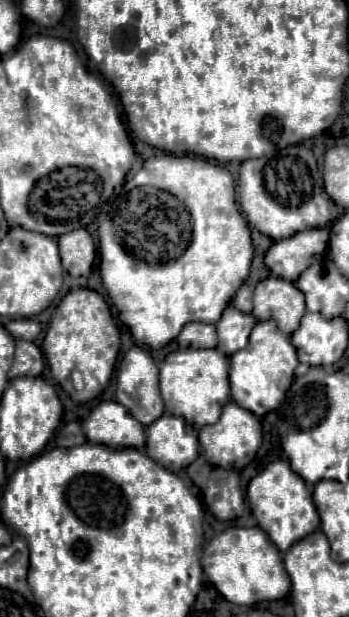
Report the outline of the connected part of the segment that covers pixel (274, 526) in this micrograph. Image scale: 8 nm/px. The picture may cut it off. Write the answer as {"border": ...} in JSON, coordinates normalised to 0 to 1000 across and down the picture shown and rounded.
{"border":[[[822,747],[771,750],[736,773],[725,773],[708,789],[708,809],[736,851],[771,867],[771,874],[782,874],[799,893],[822,893],[851,874],[908,861],[920,851],[880,783],[834,763]]]}

